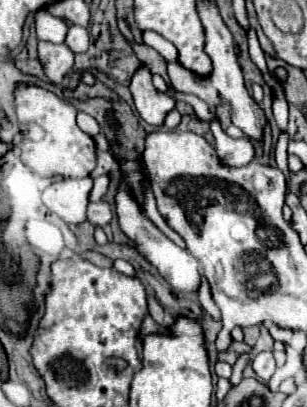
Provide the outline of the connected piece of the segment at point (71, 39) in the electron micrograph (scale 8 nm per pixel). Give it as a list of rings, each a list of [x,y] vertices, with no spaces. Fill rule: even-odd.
[[[69,26],[69,34],[65,44],[77,54],[77,52],[87,52],[89,48],[89,32],[81,26]]]

